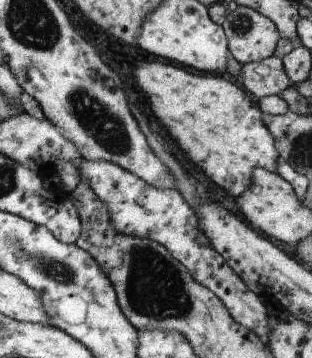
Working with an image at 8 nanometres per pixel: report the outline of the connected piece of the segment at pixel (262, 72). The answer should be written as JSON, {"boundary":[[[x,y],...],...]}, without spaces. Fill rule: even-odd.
{"boundary":[[[277,56],[242,66],[241,83],[256,101],[263,96],[278,96],[292,85],[285,73],[282,59]]]}

